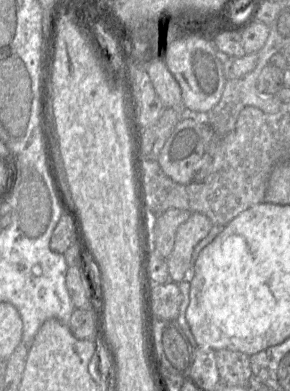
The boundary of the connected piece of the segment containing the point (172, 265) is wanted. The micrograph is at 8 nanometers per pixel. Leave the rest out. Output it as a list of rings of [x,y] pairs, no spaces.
[[[195,212],[178,227],[173,251],[166,259],[169,281],[180,283],[183,280],[195,246],[209,234],[213,226],[206,215]]]

